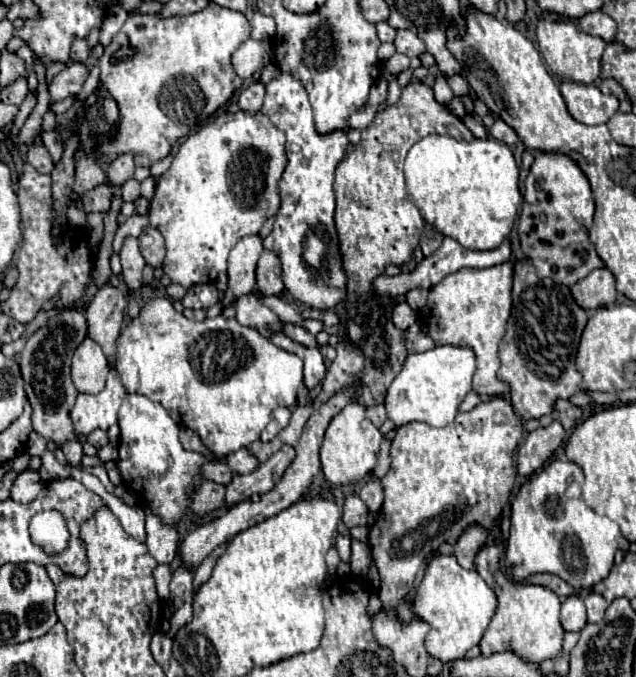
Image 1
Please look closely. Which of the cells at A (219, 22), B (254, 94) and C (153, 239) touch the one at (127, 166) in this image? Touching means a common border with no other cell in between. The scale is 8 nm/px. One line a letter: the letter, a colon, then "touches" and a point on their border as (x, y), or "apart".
A: touches (122, 154)
B: apart
C: apart

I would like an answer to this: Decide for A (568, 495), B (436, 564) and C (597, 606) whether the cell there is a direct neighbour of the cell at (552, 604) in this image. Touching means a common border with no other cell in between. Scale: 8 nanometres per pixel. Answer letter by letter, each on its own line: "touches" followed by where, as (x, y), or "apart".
A: touches (509, 578)
B: touches (496, 601)
C: apart

